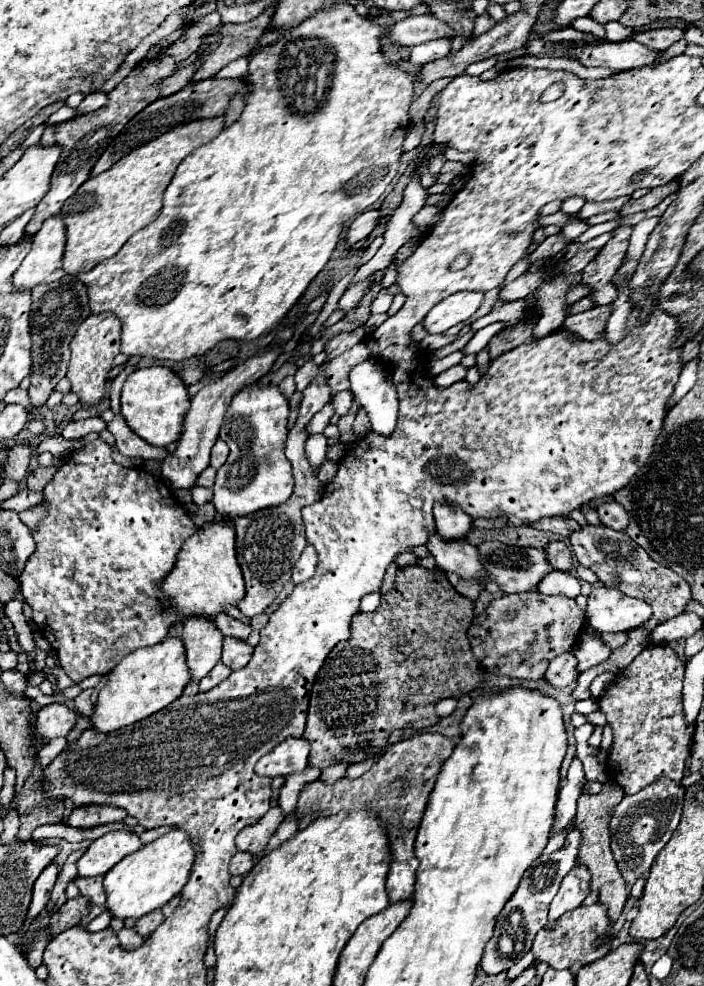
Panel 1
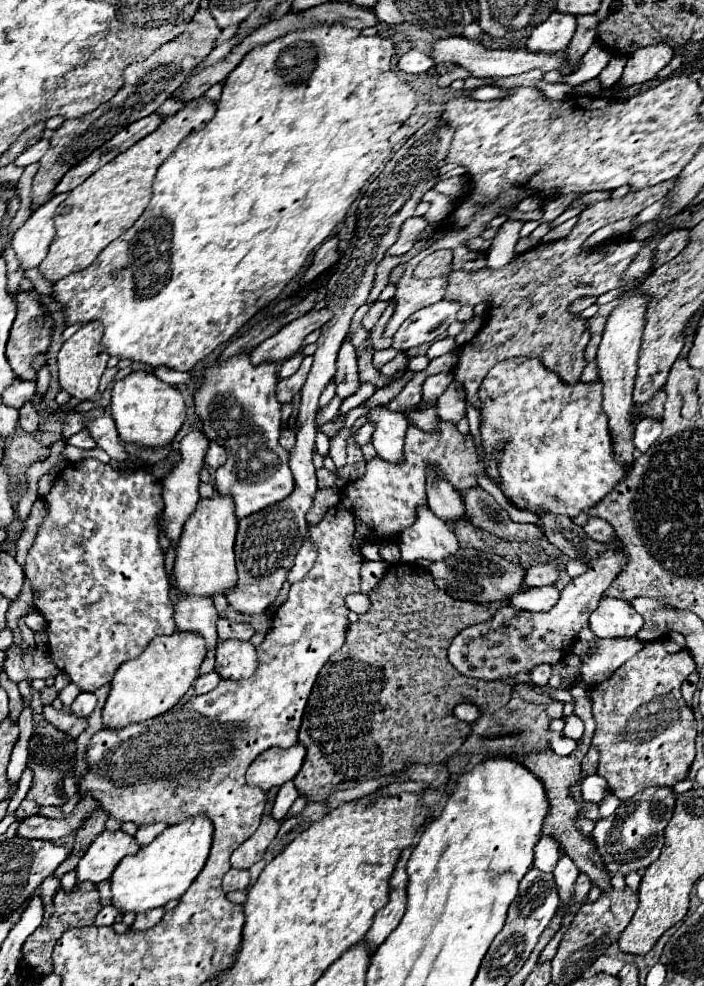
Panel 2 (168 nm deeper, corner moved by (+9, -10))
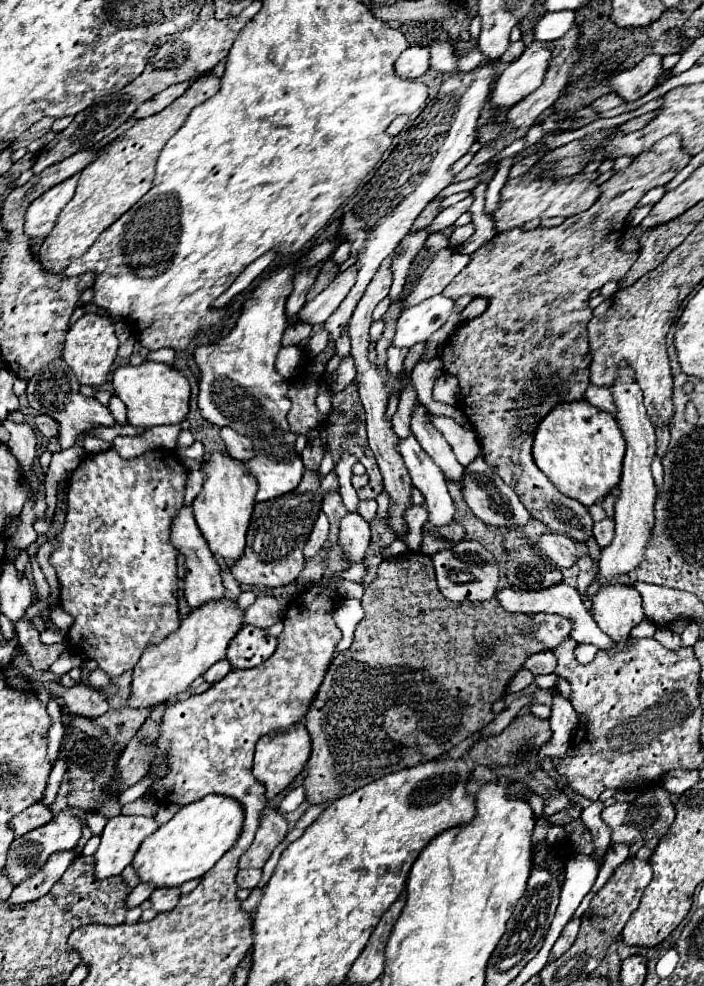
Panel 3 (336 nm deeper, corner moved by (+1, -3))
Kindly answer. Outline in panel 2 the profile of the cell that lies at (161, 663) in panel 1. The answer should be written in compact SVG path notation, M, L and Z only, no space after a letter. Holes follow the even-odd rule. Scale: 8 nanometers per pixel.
M175 631L169 637L155 637L139 657L125 661L115 671L109 697L101 713L103 725L109 731L117 731L131 723L157 717L163 711L175 707L197 679L203 659L205 659L205 641L195 633Z

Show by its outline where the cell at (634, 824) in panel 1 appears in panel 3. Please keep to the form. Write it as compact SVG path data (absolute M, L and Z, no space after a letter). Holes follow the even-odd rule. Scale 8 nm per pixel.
M651 788L643 796L635 798L633 802L617 802L603 810L603 820L613 830L611 834L613 844L619 844L619 842L635 844L637 840L659 842L669 830L669 824L673 822L673 818L675 818L675 808L669 800L669 792L665 792L663 788Z

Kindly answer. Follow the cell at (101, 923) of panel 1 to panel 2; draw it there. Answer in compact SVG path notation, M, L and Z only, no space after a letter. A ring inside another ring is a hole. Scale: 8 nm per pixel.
M107 905L107 907L103 907L103 909L99 911L99 915L95 917L95 925L97 925L97 927L113 925L113 923L115 923L115 917L117 917L117 915L119 915L117 907L113 907L113 905Z

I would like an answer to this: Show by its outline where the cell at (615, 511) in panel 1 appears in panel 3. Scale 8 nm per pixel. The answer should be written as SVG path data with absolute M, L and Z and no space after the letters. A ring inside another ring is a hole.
M605 518L593 526L593 536L597 538L597 544L605 548L605 544L611 544L615 532L615 522L611 518Z

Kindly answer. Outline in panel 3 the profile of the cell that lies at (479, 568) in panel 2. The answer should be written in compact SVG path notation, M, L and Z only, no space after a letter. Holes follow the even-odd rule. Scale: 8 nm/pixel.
M463 540L451 550L443 550L431 556L433 566L437 572L437 584L439 590L445 598L461 602L461 600L471 600L471 602L481 602L489 600L495 596L497 580L499 580L499 570L495 564L495 558L491 552L487 552L479 542L475 540Z

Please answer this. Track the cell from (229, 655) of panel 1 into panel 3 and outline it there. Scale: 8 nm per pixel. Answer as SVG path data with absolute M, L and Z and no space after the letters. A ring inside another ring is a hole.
M243 626L227 648L227 660L233 668L255 668L277 648L277 638L257 626Z

